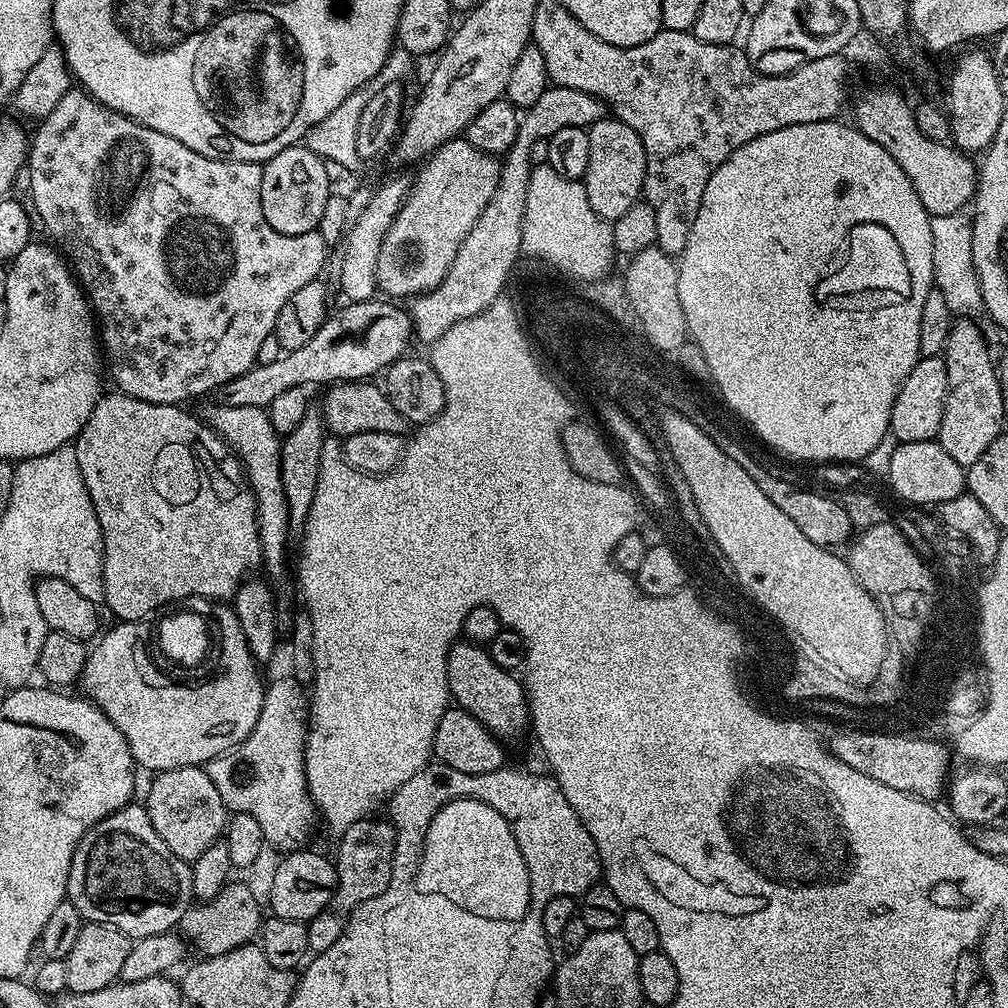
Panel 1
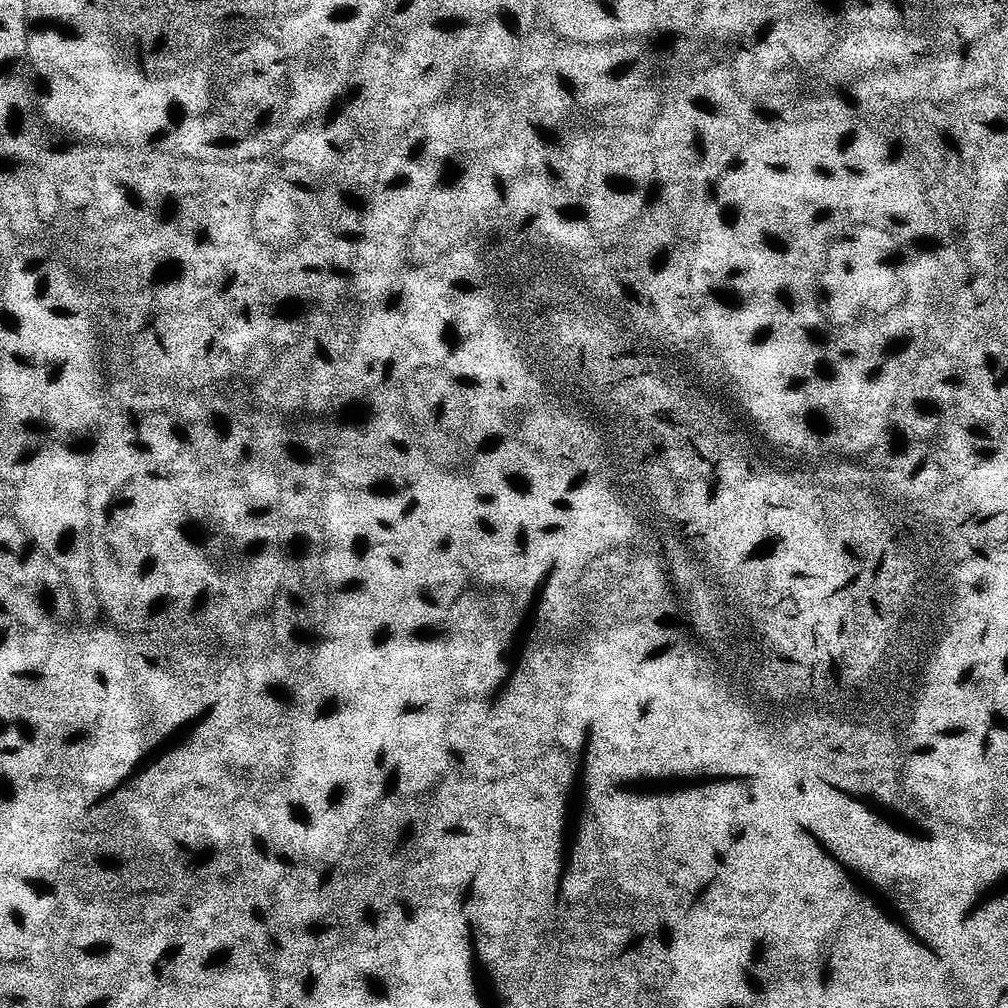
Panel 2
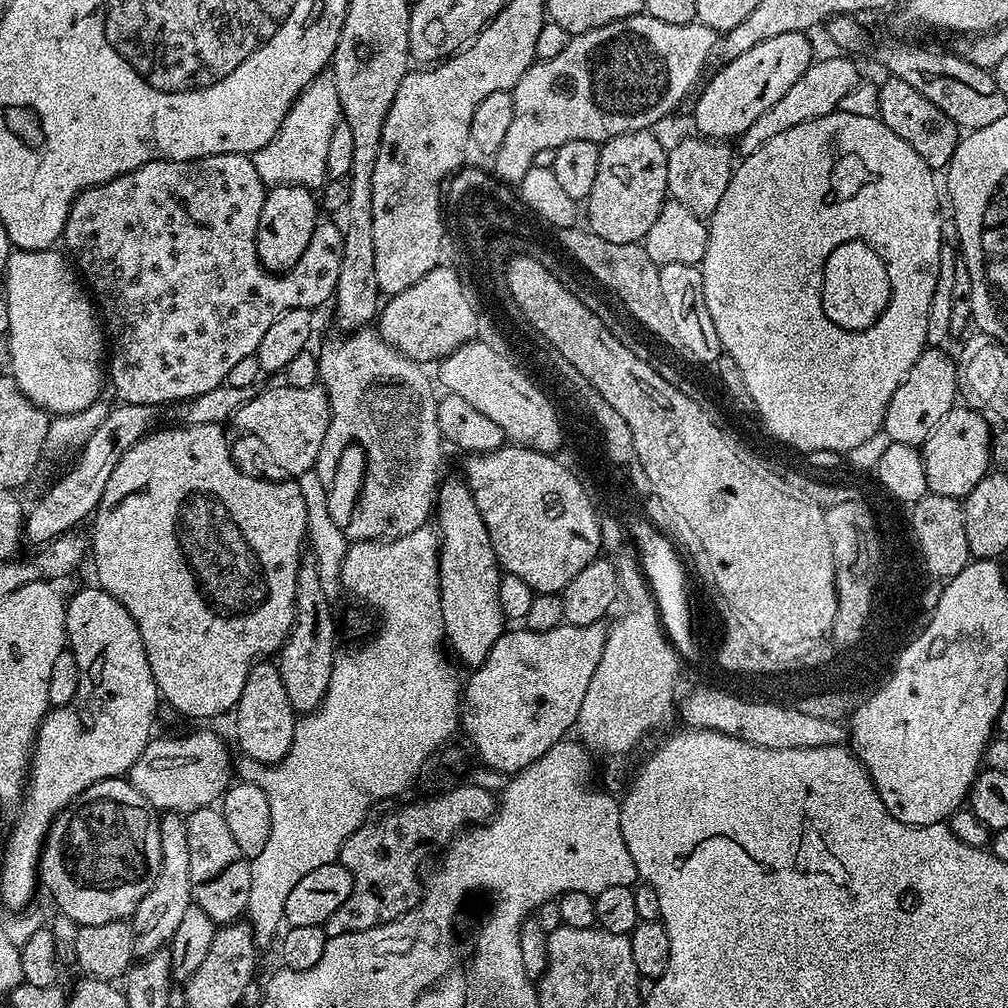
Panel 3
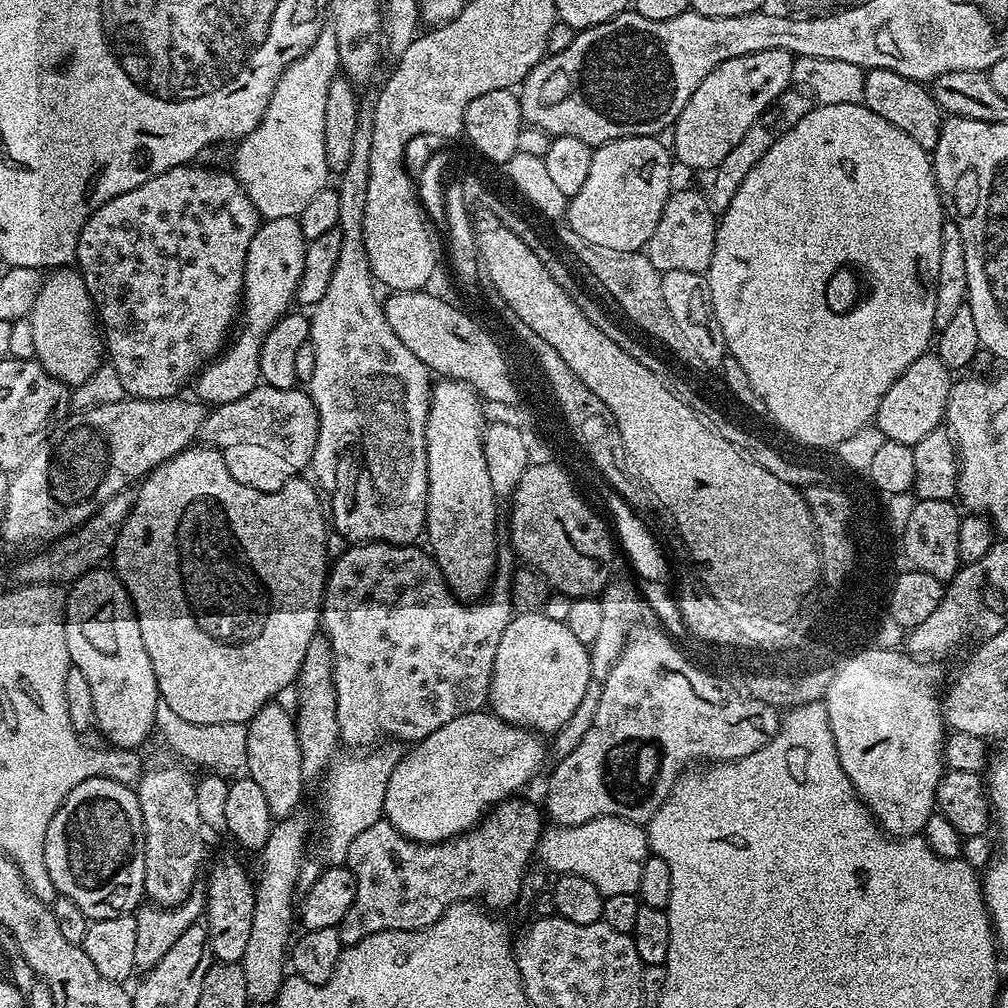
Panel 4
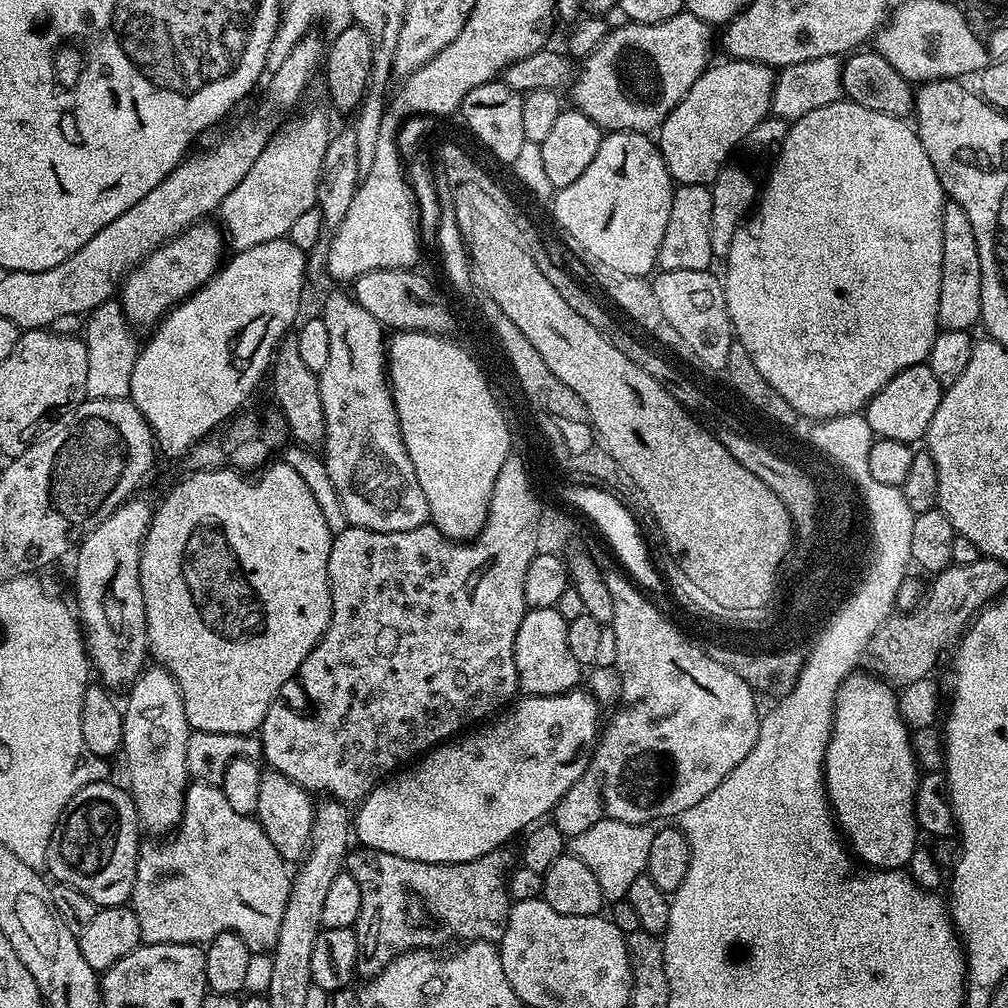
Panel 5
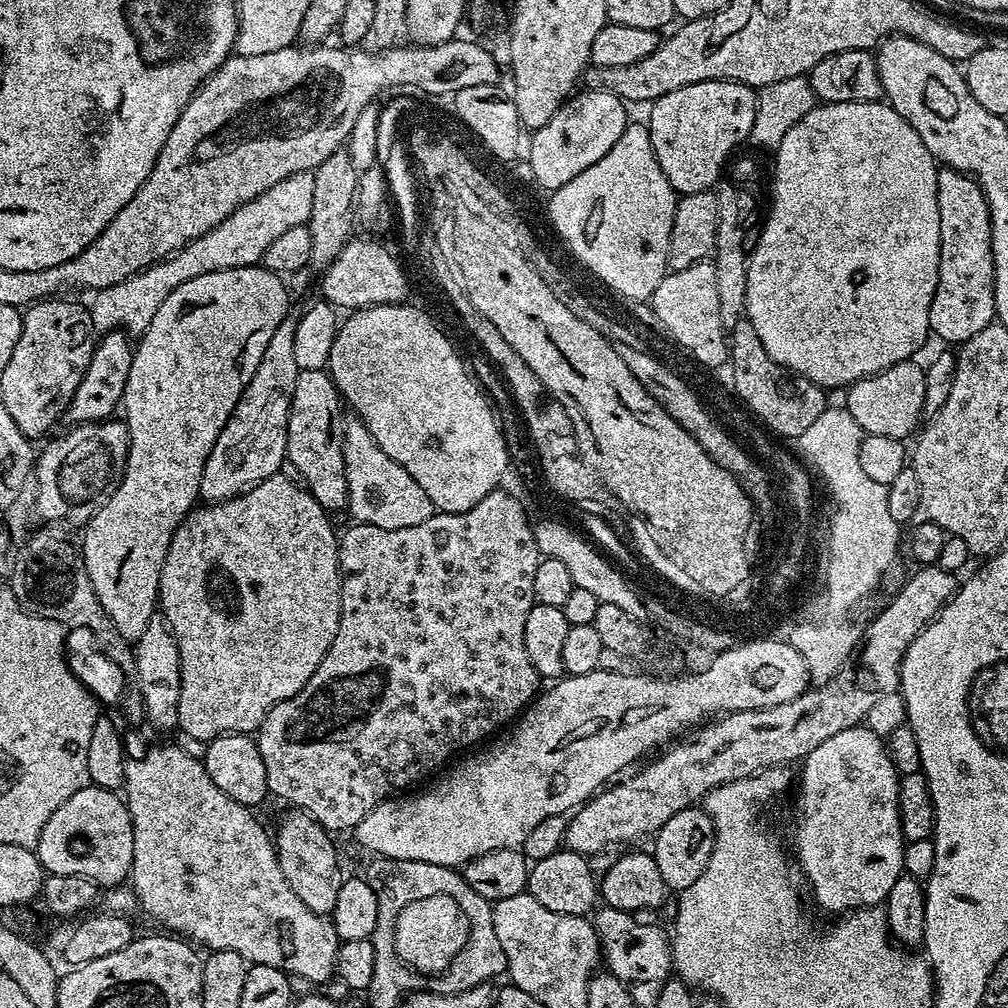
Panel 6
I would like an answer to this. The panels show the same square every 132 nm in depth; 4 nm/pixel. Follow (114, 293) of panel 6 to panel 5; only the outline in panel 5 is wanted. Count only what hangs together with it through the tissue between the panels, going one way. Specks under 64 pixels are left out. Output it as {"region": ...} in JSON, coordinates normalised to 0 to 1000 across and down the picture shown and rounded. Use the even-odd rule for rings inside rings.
{"region":[[[306,111],[303,115],[296,115],[287,118],[275,130],[264,149],[256,153],[256,161],[248,165],[244,177],[240,177],[240,181],[236,181],[236,185],[232,185],[232,188],[228,188],[228,192],[224,192],[224,196],[218,202],[216,218],[224,231],[225,241],[229,245],[231,242],[234,250],[248,248],[248,244],[260,244],[260,240],[283,237],[292,220],[304,209],[314,205],[313,189],[320,169],[320,158],[323,157],[327,128],[325,129],[324,117],[317,111]],[[114,297],[106,298],[104,302],[98,302],[91,307],[86,314],[87,322],[81,328],[81,336],[85,343],[85,379],[83,388],[93,397],[125,397],[129,394],[129,371],[133,371],[133,359],[137,348],[137,337],[133,332],[132,326],[123,314],[123,310],[119,307],[118,301]]]}

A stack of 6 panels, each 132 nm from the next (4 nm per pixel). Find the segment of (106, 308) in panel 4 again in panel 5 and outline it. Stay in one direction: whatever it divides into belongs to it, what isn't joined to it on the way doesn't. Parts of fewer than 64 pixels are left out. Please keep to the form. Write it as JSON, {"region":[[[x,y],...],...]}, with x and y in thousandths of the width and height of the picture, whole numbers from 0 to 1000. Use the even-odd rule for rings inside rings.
{"region":[[[210,220],[189,222],[185,229],[153,247],[124,273],[117,286],[117,301],[132,326],[158,322],[176,302],[191,294],[218,269],[223,257],[224,234],[217,221],[206,221]]]}

